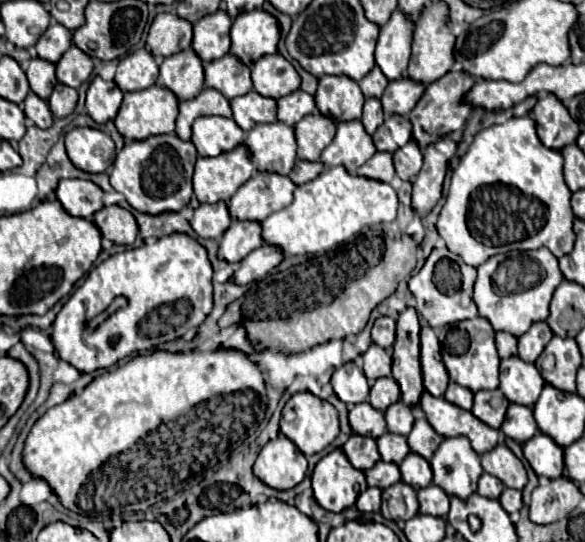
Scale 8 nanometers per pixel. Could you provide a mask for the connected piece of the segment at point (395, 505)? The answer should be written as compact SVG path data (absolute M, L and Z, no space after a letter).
M403 481L387 487L383 491L383 505L381 505L381 513L385 519L401 519L407 521L411 517L415 517L419 511L419 503L417 503L417 493L413 487L405 485Z

